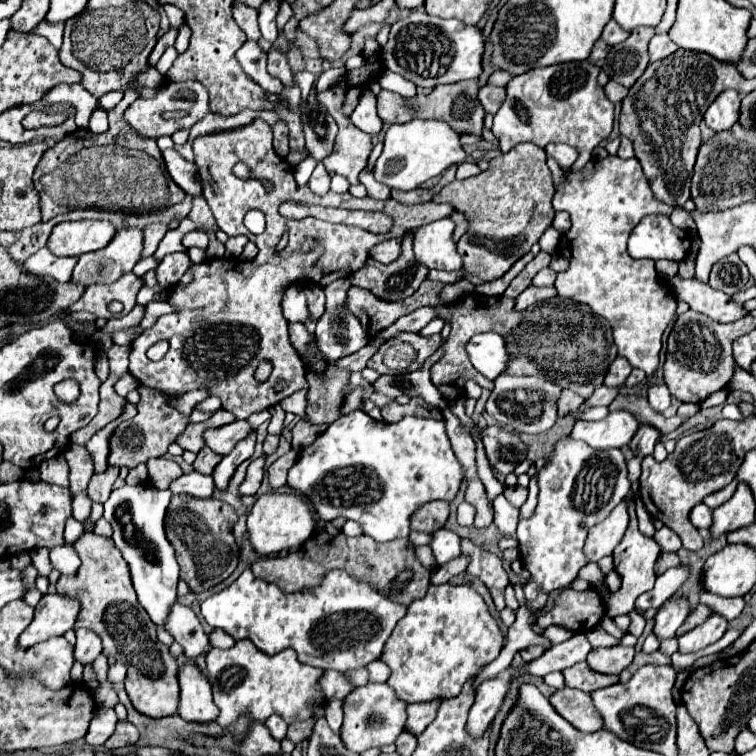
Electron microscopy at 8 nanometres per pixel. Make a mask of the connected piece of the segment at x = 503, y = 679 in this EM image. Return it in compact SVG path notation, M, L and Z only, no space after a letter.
M507 668L503 674L499 674L493 680L485 680L477 688L475 702L469 710L469 720L467 720L467 726L465 726L465 730L469 732L469 736L473 740L481 738L487 732L495 712L499 710L499 706L503 702L503 696L507 692L507 684L509 684L511 674L513 674L513 670Z

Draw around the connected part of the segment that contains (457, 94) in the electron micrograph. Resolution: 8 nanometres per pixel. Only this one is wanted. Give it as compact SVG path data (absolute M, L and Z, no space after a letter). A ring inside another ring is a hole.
M463 80L463 82L455 82L455 84L437 86L429 94L417 94L413 98L403 98L395 92L381 90L377 94L377 114L385 124L411 122L413 118L425 118L425 120L435 118L435 120L443 120L449 126L453 126L453 130L461 136L463 134L473 134L473 136L481 138L485 112L481 110L481 104L477 102L477 90L479 90L477 80Z

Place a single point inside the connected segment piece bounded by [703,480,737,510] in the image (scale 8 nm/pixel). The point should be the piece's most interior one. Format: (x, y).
(716, 499)

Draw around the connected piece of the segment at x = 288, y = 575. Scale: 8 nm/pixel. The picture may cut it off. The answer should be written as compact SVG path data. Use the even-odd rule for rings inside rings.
M321 530L315 532L297 552L291 552L285 558L277 556L277 558L259 560L251 566L251 570L257 578L265 582L275 582L287 594L311 590L323 582L327 572L345 570L357 582L365 582L373 586L377 592L403 606L409 606L413 600L423 598L429 588L429 570L417 562L409 538L399 538L381 544L369 536L349 538L345 534L339 534L331 538L327 532Z

